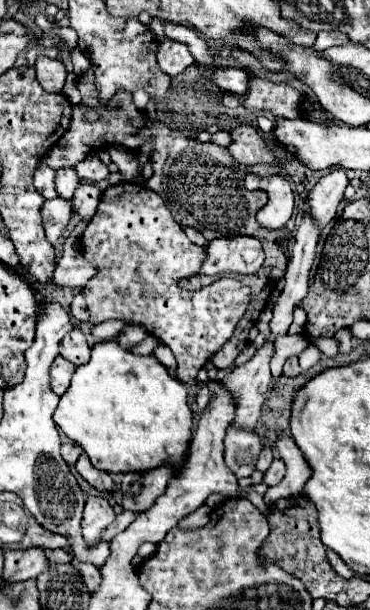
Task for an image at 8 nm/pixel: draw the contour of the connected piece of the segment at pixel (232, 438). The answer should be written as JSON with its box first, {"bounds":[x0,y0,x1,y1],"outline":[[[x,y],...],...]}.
{"bounds":[225,425,261,479],"outline":[[[237,425],[227,431],[225,437],[225,463],[237,479],[249,477],[255,471],[261,445],[255,431],[243,431]]]}

